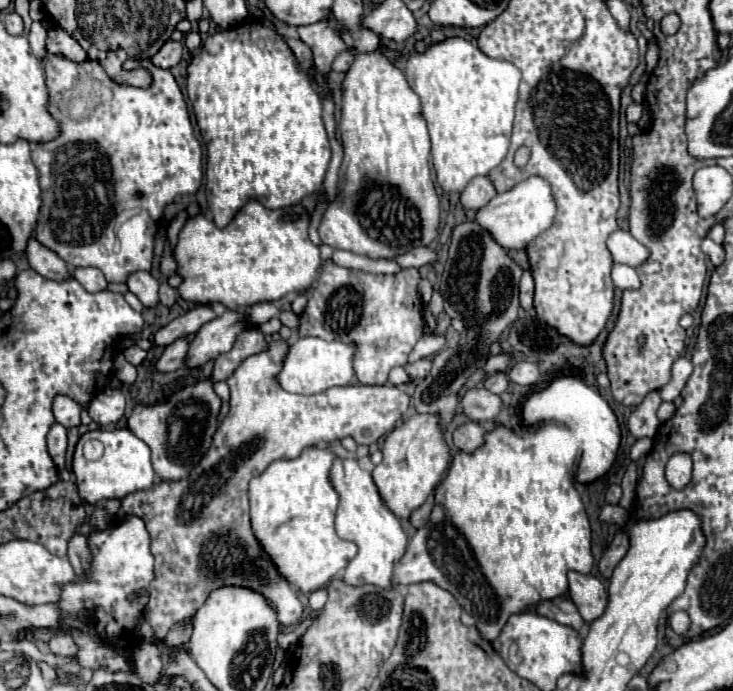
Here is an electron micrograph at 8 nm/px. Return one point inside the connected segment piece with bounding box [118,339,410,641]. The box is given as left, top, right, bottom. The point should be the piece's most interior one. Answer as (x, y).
(200, 527)

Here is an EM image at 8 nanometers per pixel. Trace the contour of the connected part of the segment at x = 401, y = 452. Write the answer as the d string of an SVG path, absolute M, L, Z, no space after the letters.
M414 413L384 439L382 461L374 467L372 479L384 505L398 519L410 519L412 511L416 511L440 483L442 473L448 469L448 463L450 453L444 441L444 433L438 425L438 417Z

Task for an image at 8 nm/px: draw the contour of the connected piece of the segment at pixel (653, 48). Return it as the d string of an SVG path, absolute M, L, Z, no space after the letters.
M648 41L648 51L646 51L646 73L652 73L652 69L658 63L658 45L656 41Z

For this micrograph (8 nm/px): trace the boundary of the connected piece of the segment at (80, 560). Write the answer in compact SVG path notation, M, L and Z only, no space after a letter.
M74 533L68 541L68 561L74 567L76 575L84 575L90 565L90 549L86 545L86 537L82 533Z

